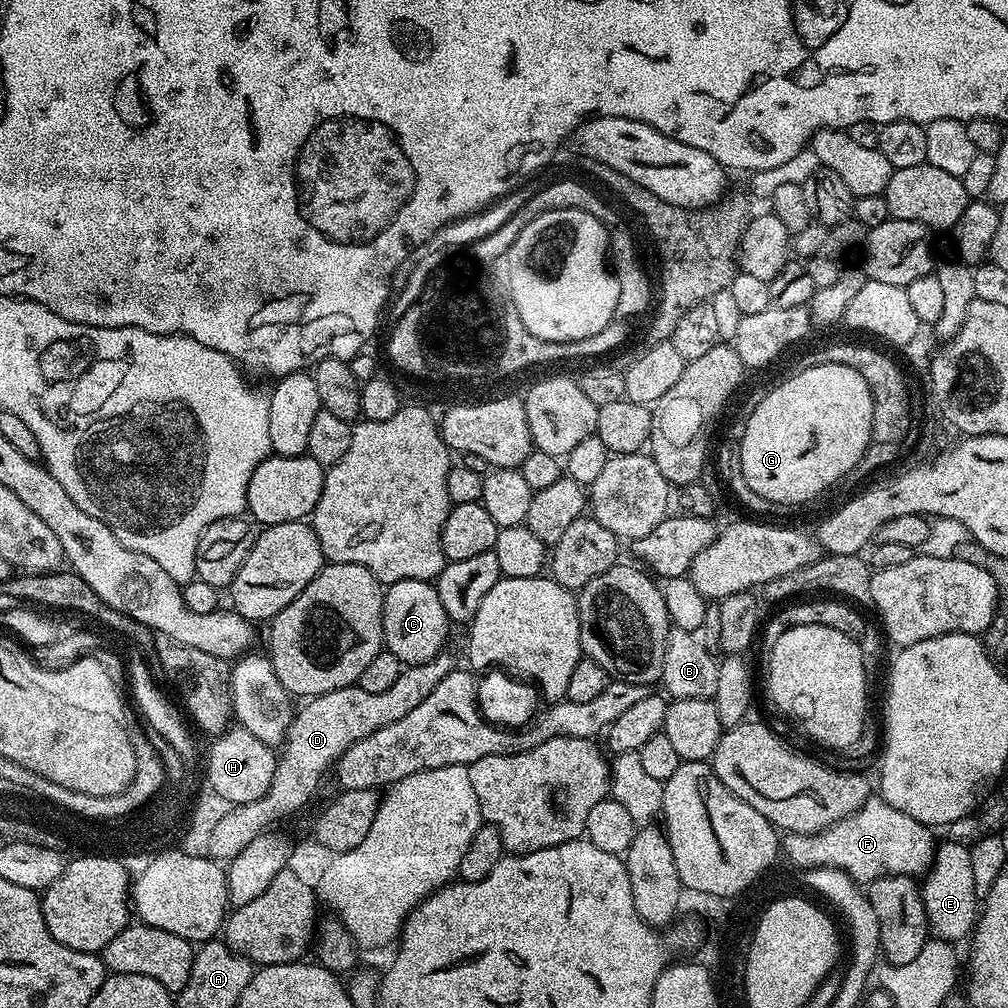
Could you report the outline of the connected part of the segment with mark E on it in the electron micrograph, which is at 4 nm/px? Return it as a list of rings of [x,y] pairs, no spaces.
[[[951,842],[941,843],[932,866],[922,880],[920,897],[926,910],[928,931],[935,939],[957,942],[971,937],[978,919],[978,888],[974,884],[971,847]]]

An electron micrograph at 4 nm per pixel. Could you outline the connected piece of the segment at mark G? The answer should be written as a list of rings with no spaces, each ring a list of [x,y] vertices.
[[[810,364],[799,370],[801,372],[796,372],[789,380],[782,381],[777,388],[772,386],[767,389],[762,402],[759,402],[757,408],[750,413],[749,420],[746,422],[745,434],[741,438],[742,474],[745,475],[750,490],[754,490],[754,494],[766,498],[769,505],[772,506],[776,506],[776,504],[804,504],[807,500],[814,499],[819,492],[826,491],[835,480],[842,479],[846,474],[848,476],[863,457],[868,445],[873,443],[872,415],[874,414],[874,406],[872,405],[872,395],[870,394],[870,386],[866,386],[866,378],[862,378],[862,374],[858,374],[858,370],[850,370],[850,366],[842,366],[841,364]]]

